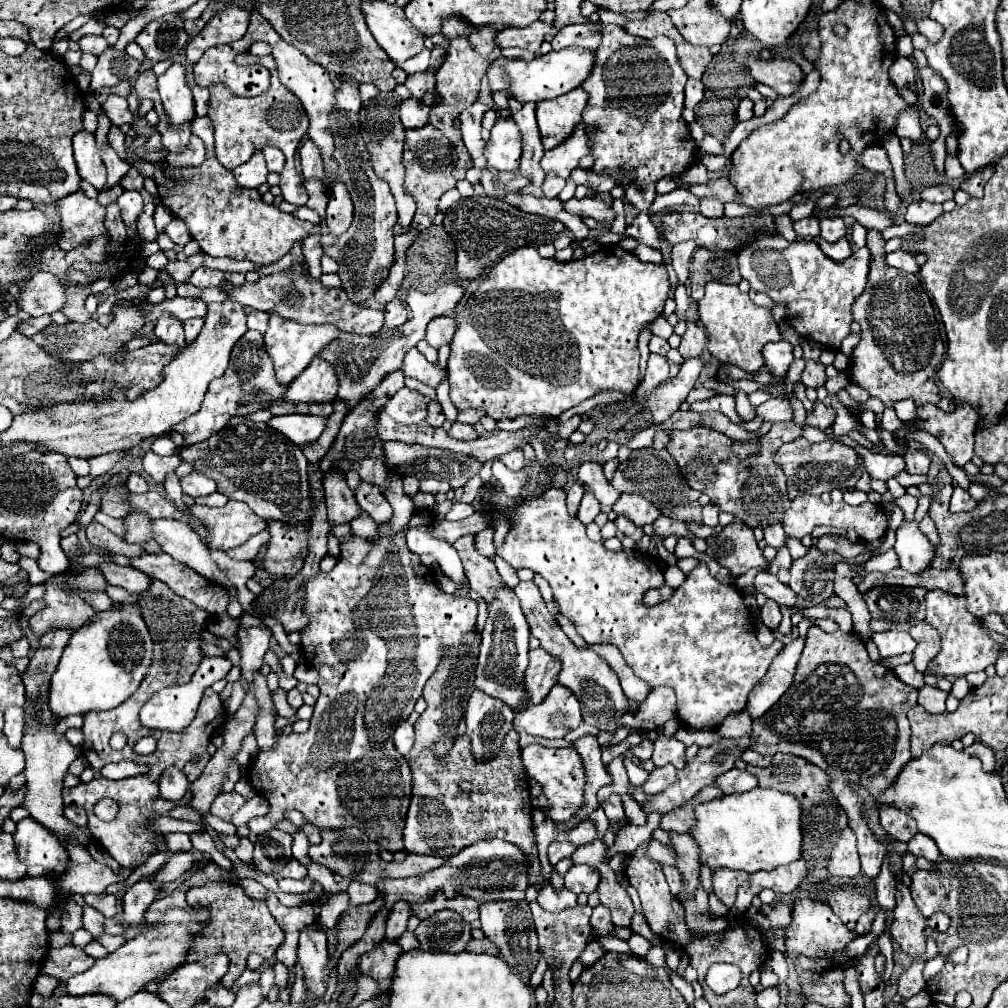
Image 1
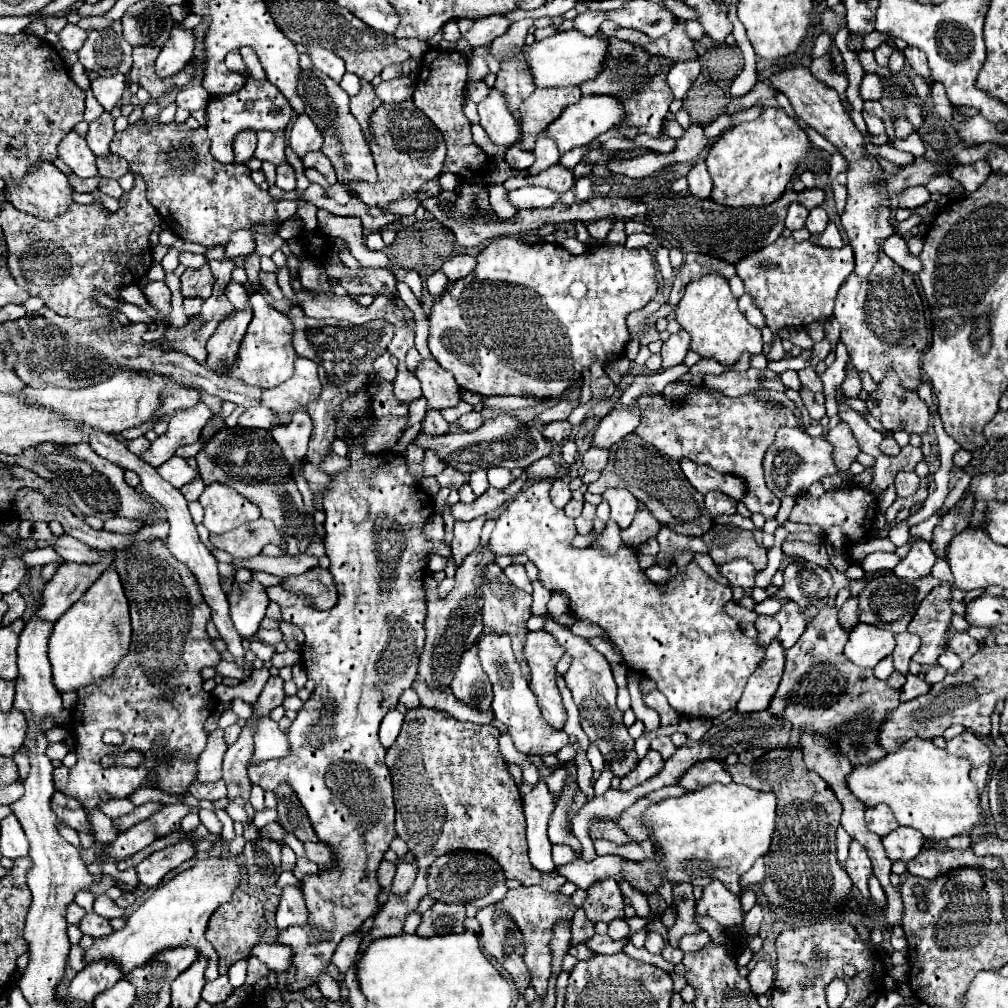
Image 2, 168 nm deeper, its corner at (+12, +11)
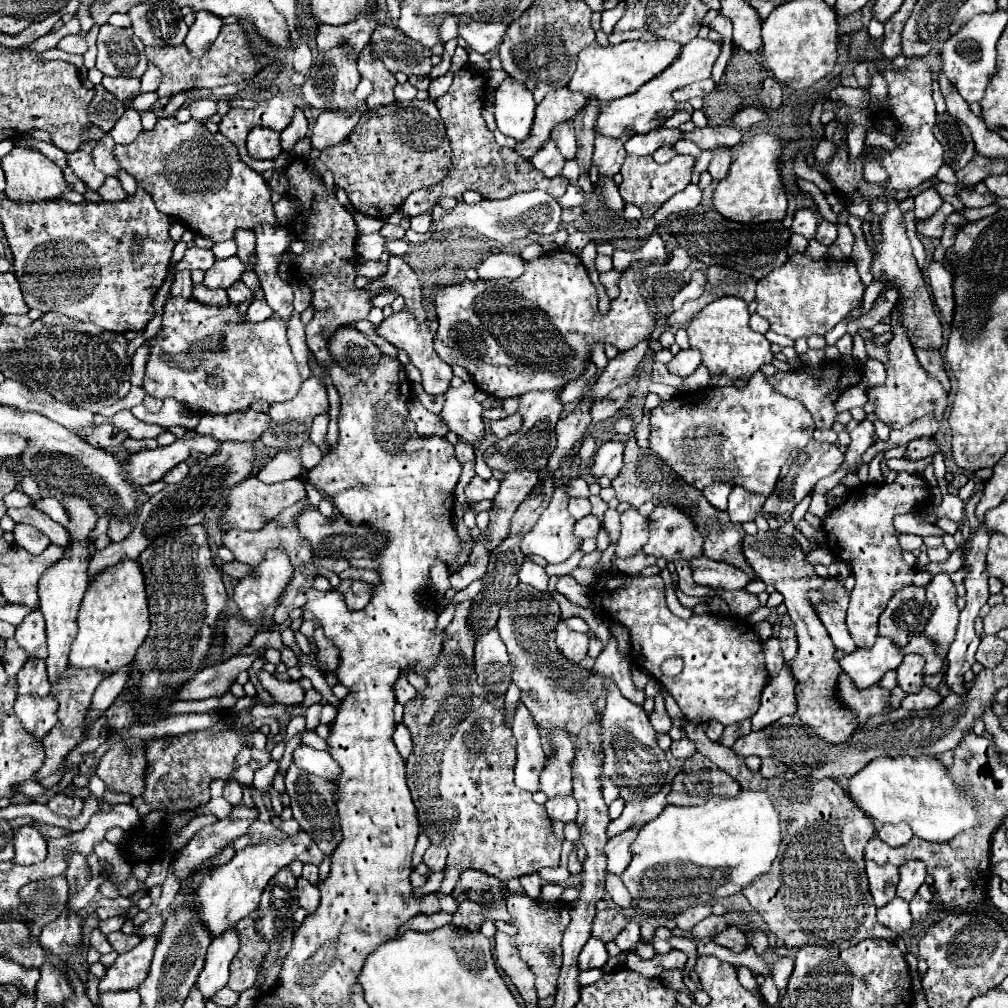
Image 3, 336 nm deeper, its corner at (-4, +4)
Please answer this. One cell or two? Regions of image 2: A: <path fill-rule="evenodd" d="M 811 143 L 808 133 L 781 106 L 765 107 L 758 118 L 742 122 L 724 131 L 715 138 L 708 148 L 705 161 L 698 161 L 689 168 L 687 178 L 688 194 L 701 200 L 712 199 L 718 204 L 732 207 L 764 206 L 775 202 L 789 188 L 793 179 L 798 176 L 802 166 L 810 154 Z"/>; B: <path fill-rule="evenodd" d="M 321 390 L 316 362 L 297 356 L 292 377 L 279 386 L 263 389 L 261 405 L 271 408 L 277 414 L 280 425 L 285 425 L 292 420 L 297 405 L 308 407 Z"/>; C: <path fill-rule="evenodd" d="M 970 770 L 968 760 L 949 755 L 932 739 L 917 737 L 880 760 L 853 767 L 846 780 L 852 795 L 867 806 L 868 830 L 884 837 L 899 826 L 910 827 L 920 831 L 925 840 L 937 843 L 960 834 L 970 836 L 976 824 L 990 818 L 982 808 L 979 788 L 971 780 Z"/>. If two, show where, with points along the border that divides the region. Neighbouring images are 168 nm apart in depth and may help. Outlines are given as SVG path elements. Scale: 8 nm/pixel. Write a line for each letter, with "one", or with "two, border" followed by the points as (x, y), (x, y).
A: two, border (705, 161), (704, 163), (712, 183), (710, 198)
B: one
C: two, border (867, 807), (883, 802), (891, 810), (899, 825)

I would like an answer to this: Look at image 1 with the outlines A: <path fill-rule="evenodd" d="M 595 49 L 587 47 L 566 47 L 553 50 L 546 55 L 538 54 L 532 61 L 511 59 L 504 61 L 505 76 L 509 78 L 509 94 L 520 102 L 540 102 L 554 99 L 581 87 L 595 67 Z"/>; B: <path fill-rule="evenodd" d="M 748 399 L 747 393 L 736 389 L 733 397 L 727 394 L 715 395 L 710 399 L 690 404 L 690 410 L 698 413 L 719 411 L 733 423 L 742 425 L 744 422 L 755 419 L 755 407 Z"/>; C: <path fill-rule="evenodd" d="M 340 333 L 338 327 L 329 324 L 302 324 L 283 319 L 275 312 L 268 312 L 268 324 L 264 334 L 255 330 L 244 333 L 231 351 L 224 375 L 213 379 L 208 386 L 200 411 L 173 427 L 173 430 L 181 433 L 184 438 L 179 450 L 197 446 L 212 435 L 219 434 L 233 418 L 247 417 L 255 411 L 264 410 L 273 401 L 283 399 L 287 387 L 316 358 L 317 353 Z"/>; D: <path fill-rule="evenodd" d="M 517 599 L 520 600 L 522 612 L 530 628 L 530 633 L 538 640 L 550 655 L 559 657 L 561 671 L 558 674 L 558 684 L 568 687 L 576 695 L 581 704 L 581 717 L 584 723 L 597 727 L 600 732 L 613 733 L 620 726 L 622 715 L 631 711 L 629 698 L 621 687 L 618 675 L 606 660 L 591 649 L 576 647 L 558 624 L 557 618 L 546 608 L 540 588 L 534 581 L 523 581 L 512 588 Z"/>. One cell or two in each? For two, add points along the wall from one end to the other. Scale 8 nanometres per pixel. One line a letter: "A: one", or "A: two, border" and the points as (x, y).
A: one
B: two, border (733, 397), (735, 411), (745, 421)
C: two, border (263, 334), (263, 347), (273, 366), (275, 378), (286, 388)
D: one

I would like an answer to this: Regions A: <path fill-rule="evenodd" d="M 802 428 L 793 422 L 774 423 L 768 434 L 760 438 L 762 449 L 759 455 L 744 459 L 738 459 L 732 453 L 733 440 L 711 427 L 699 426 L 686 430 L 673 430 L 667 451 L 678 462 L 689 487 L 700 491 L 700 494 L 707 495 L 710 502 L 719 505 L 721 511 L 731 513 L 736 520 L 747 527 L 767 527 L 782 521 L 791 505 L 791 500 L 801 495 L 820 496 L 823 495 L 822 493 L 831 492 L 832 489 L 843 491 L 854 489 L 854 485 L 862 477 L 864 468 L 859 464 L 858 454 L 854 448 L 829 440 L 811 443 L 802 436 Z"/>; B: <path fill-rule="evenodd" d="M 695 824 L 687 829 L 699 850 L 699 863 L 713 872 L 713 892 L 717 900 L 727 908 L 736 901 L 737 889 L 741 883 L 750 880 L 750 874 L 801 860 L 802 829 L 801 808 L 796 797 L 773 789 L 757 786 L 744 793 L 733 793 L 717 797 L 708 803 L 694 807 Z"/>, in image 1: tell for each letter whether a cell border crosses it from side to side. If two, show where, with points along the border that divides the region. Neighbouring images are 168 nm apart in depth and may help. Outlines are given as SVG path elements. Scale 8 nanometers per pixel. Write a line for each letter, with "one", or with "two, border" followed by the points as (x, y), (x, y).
A: two, border (801, 436), (785, 442), (772, 457), (782, 471), (785, 479), (784, 493), (790, 500)
B: two, border (713, 873), (719, 868), (726, 867), (743, 870), (749, 874)

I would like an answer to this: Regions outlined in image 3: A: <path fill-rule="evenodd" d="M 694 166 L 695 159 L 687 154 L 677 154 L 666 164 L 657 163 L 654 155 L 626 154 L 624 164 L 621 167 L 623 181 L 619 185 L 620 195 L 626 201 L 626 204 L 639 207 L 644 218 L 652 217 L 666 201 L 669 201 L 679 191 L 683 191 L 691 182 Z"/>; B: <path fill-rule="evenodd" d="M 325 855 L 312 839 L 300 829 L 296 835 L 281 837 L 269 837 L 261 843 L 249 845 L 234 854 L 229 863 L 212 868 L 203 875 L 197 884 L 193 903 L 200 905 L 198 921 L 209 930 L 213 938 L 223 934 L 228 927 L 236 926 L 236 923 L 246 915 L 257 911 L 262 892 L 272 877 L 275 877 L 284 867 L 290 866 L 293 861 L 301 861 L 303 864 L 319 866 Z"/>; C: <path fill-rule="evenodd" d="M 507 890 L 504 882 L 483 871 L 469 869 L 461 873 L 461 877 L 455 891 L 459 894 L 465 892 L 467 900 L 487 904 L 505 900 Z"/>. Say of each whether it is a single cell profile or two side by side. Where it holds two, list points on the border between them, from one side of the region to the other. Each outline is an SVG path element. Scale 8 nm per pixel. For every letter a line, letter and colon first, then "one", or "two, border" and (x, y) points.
A: one
B: one
C: one

